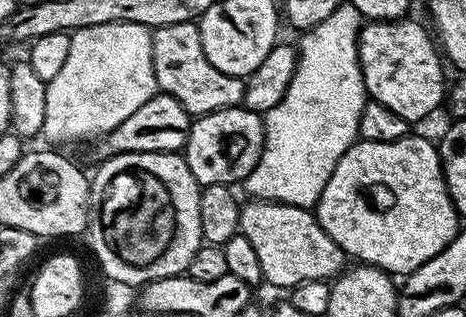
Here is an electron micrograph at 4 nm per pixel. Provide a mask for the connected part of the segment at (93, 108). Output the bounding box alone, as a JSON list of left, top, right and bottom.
[41,22,158,144]

